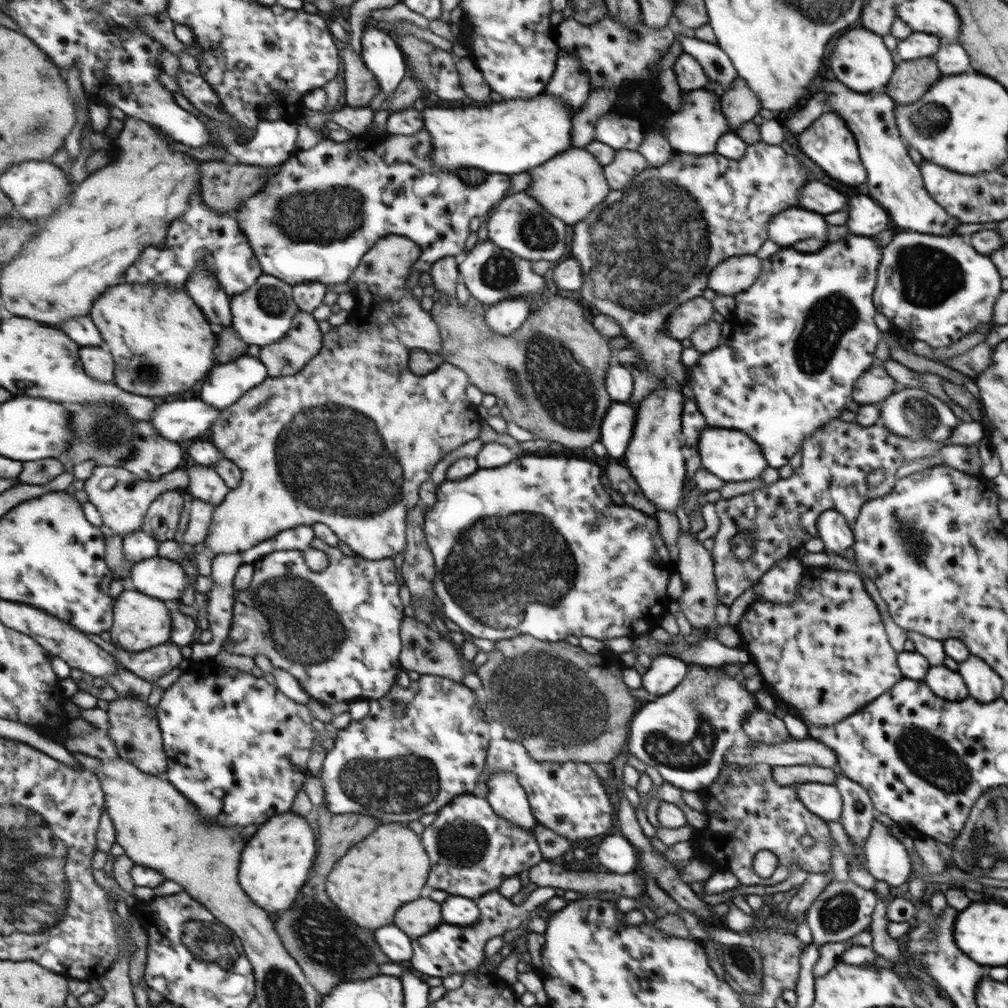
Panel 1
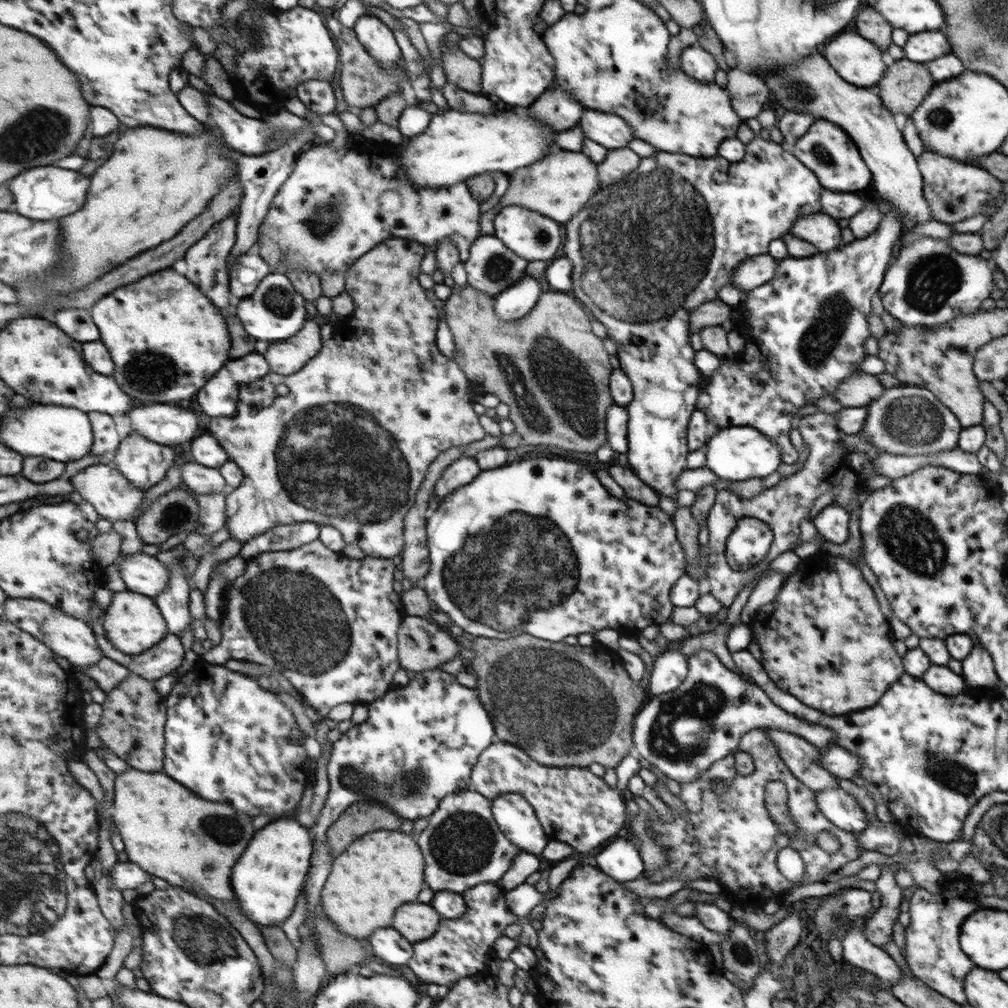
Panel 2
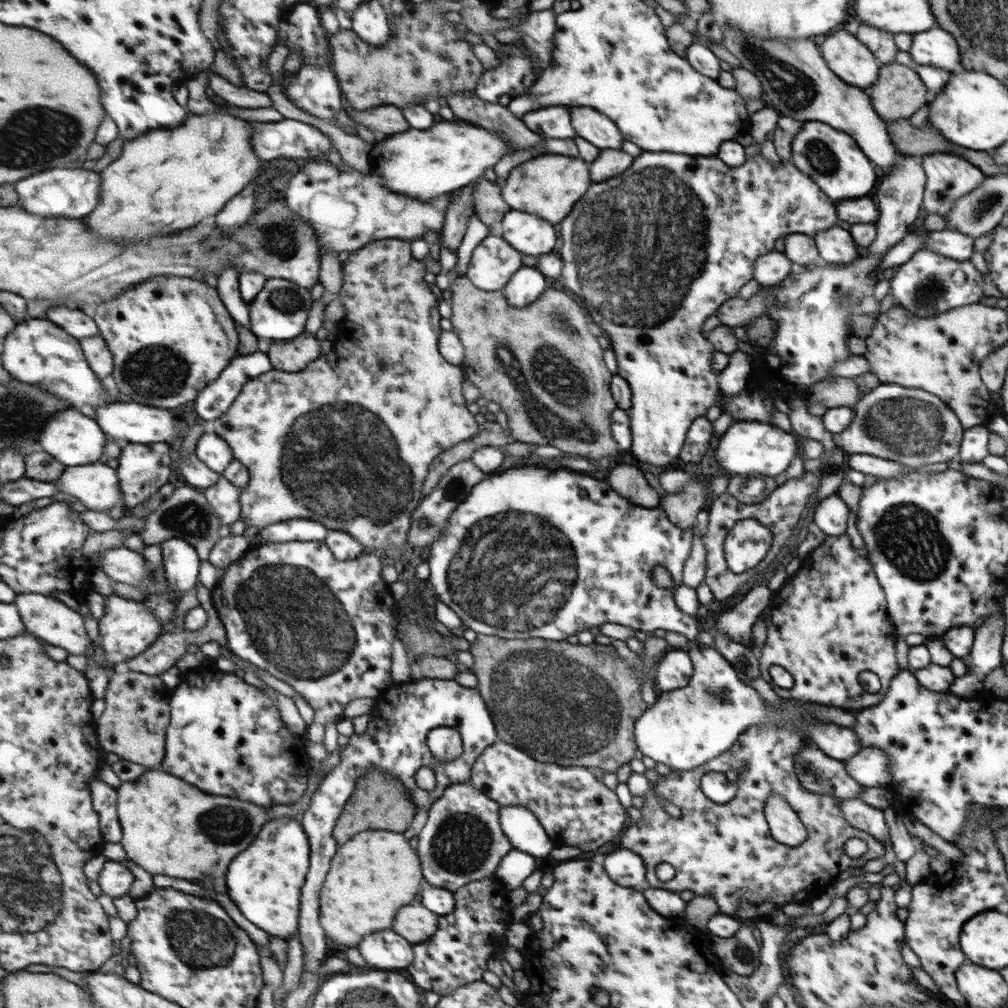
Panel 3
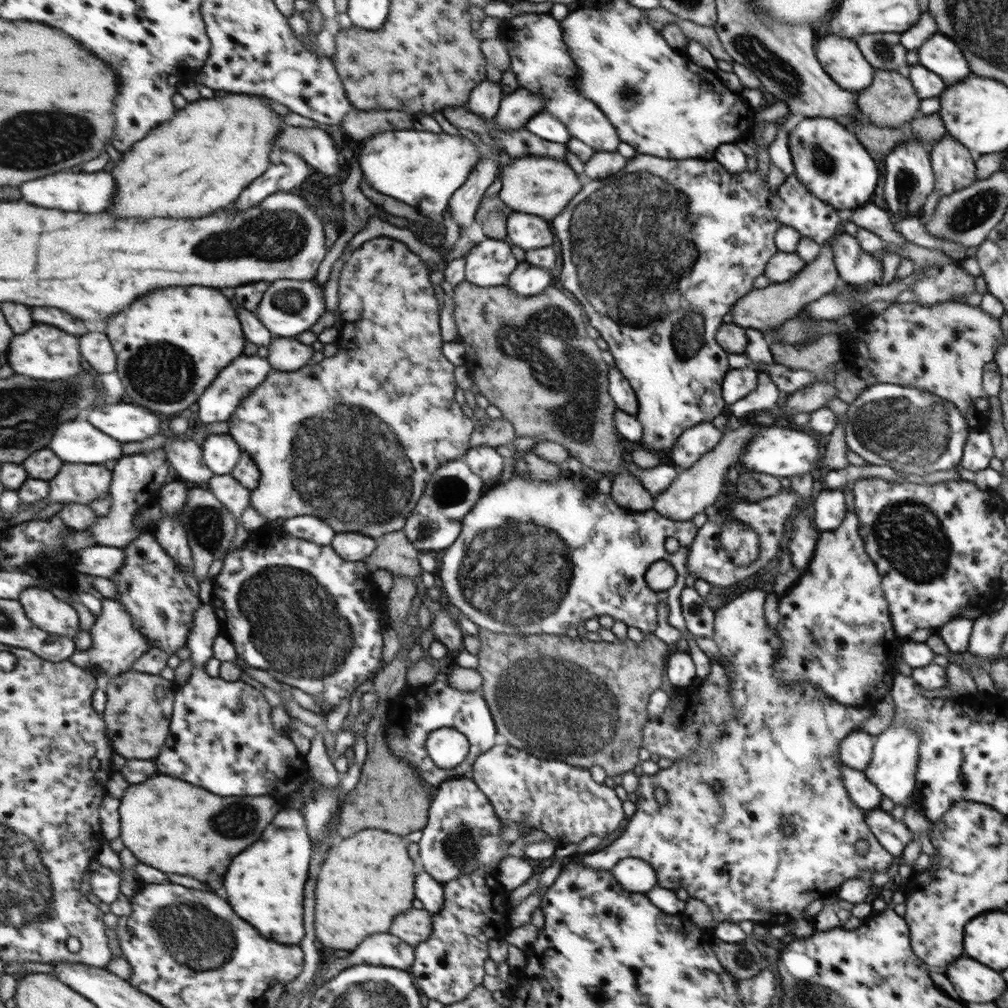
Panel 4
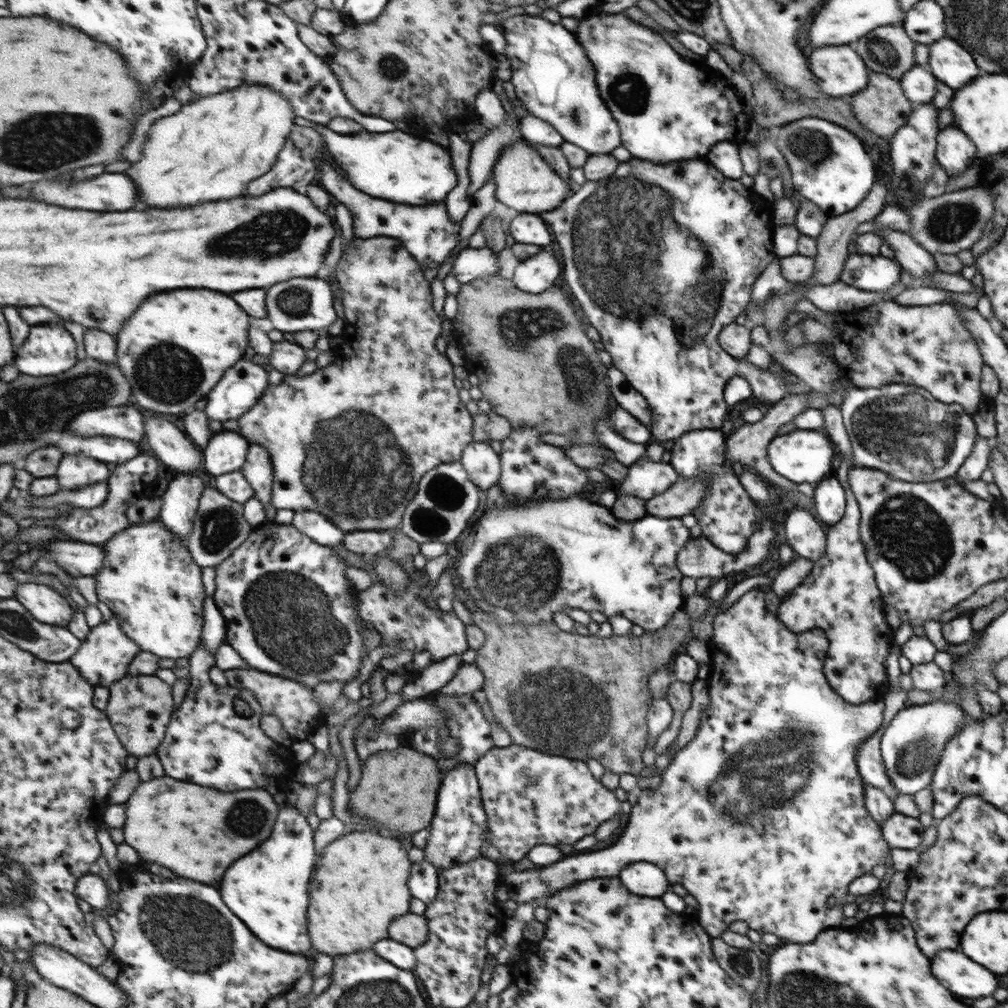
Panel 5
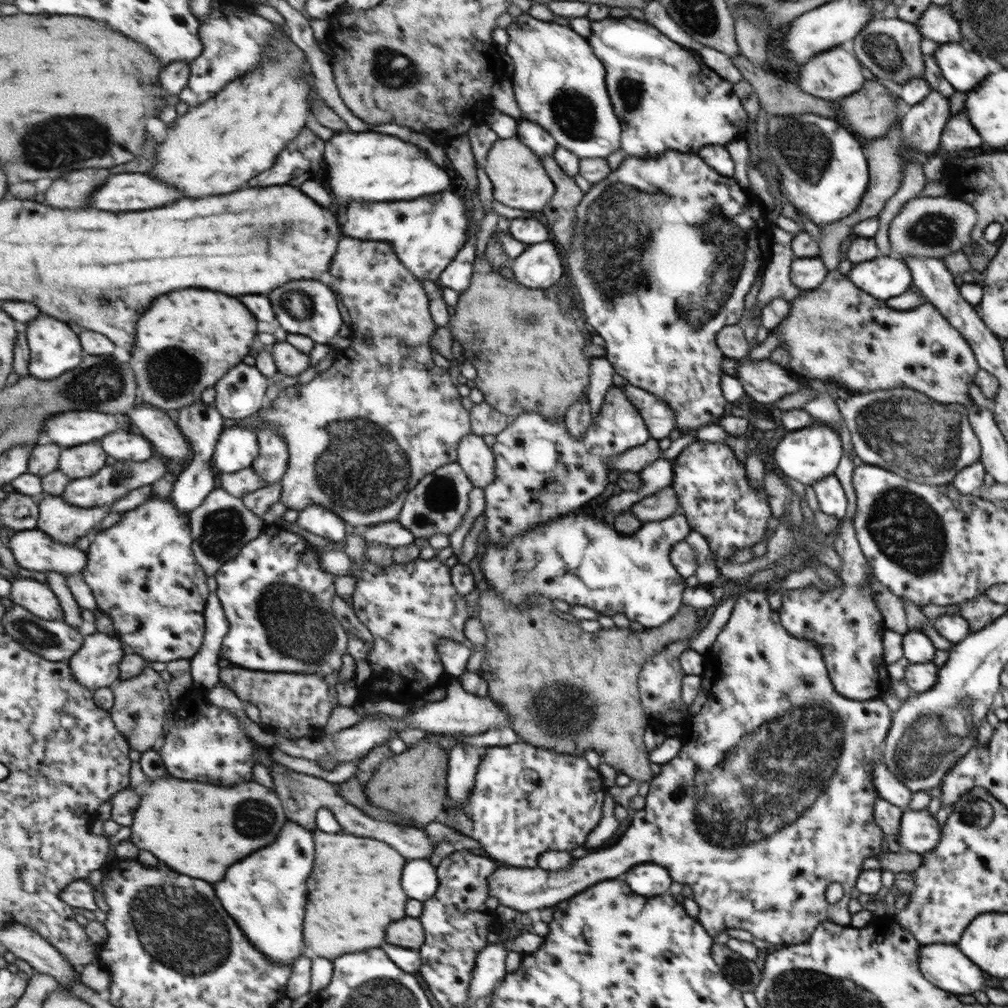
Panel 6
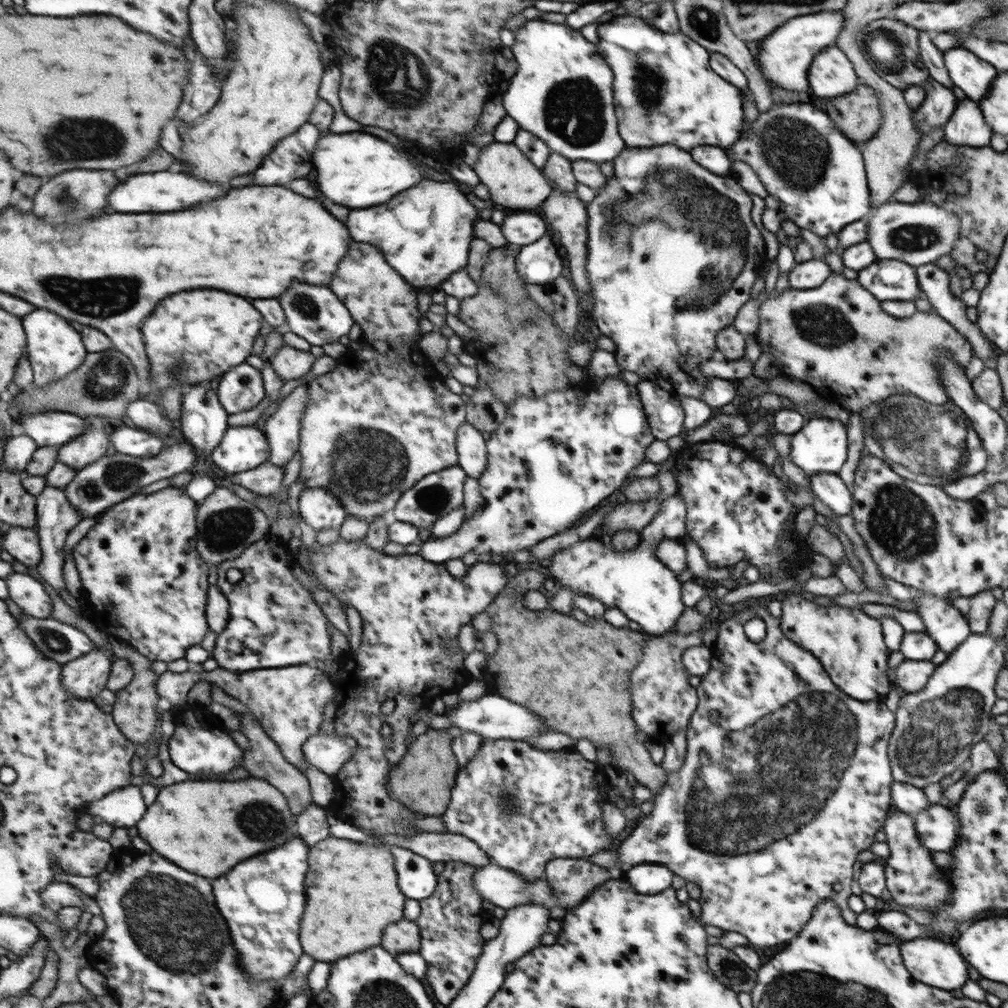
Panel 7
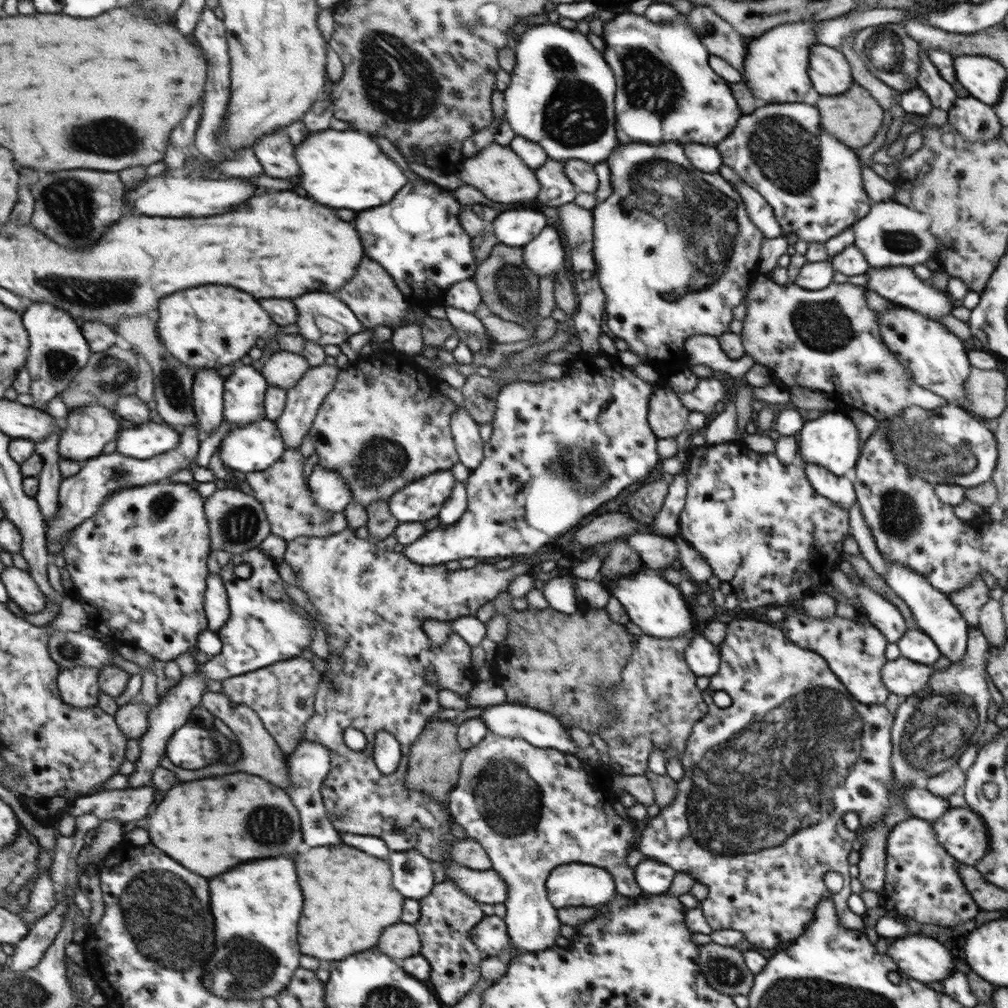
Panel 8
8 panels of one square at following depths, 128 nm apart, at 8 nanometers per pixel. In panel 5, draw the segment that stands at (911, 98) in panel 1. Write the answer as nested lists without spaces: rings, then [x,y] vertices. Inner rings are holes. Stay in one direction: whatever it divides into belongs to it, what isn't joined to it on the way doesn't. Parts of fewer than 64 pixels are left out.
[[[869,72],[869,84],[858,93],[853,93],[848,97],[853,109],[855,119],[871,131],[871,133],[885,138],[890,138],[910,117],[912,102],[905,95],[901,82],[883,73]]]

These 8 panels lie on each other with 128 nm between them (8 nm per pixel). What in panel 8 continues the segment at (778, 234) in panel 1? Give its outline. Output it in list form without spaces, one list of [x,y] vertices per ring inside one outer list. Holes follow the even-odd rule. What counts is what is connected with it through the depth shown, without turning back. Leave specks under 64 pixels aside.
[[[908,266],[869,267],[864,274],[867,276],[866,290],[871,290],[892,304],[911,309],[927,318],[949,314],[953,308],[951,299],[949,300],[945,293],[919,280]]]

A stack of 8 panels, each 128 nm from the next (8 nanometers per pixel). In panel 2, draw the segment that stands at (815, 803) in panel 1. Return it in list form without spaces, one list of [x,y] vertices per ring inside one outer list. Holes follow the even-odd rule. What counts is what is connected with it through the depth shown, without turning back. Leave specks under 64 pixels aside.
[[[839,787],[813,791],[818,808],[835,826],[849,833],[857,833],[871,824],[856,800]]]

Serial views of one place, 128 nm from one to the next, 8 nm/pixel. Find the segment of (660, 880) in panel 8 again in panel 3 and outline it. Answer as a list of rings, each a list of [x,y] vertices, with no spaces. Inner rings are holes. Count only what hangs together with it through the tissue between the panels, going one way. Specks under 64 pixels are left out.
[[[619,847],[619,849],[605,854],[603,858],[599,857],[599,861],[609,878],[618,886],[633,889],[635,885],[641,884],[646,877],[643,860],[629,849]]]

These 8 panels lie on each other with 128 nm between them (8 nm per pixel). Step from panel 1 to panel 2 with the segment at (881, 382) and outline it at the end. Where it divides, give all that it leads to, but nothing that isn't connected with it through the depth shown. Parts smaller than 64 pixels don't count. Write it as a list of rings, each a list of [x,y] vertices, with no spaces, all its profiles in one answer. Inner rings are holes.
[[[859,371],[843,380],[832,397],[842,407],[867,407],[883,394],[884,389],[877,375]]]

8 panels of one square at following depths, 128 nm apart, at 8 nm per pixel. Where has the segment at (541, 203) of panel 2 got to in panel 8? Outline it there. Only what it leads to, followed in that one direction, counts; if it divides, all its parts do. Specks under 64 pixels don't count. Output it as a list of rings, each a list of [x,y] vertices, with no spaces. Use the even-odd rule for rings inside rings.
[[[494,141],[464,160],[459,178],[463,180],[464,184],[476,188],[486,199],[501,204],[535,203],[535,199],[541,192],[541,183],[534,174],[534,170],[525,166],[519,155],[515,154],[515,151],[511,152],[509,146],[503,146]]]

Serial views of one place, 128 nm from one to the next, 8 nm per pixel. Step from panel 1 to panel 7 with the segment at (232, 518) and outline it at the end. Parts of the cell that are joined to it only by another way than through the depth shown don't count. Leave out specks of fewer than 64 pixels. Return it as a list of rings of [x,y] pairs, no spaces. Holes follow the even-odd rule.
[[[355,242],[355,246],[351,246],[351,254],[347,254],[347,258],[343,258],[343,266],[339,266],[339,274],[335,276],[335,282],[331,282],[331,290],[335,291],[335,294],[338,295],[340,299],[347,305],[347,310],[350,312],[350,314],[355,319],[355,324],[359,326],[361,330],[361,336],[357,338],[357,341],[359,343],[359,349],[355,350],[355,352],[351,352],[350,350],[347,350],[345,352],[345,356],[347,357],[347,366],[343,366],[342,364],[338,364],[332,371],[329,371],[328,373],[325,373],[324,375],[319,375],[316,379],[313,379],[309,383],[309,392],[308,392],[308,404],[306,404],[306,408],[304,414],[302,414],[302,422],[301,422],[301,433],[300,433],[300,443],[301,446],[299,447],[301,460],[300,460],[300,472],[299,477],[301,480],[303,480],[303,483],[305,483],[306,488],[319,488],[319,486],[323,486],[323,488],[329,488],[329,492],[333,492],[333,496],[337,498],[337,500],[341,500],[343,502],[343,505],[345,506],[347,510],[347,514],[349,516],[355,516],[355,518],[361,518],[361,520],[369,520],[370,518],[375,518],[375,516],[385,516],[385,512],[387,510],[394,510],[394,505],[397,504],[398,498],[401,496],[402,493],[405,493],[406,490],[409,490],[413,485],[417,484],[419,480],[422,480],[423,477],[426,477],[429,474],[432,473],[438,473],[441,470],[447,469],[455,462],[458,462],[458,454],[455,454],[455,449],[457,446],[453,446],[453,440],[456,440],[457,438],[457,431],[458,427],[462,426],[465,423],[465,406],[463,406],[463,402],[461,402],[461,398],[457,396],[457,394],[453,394],[453,392],[449,392],[445,386],[443,386],[443,380],[441,380],[441,376],[435,372],[435,368],[431,366],[431,362],[425,362],[425,358],[421,356],[421,351],[419,350],[418,346],[416,345],[415,338],[419,338],[419,336],[423,336],[424,333],[419,330],[419,318],[421,318],[421,312],[419,312],[419,308],[417,308],[417,294],[415,294],[415,290],[413,290],[413,287],[408,283],[402,275],[398,273],[386,261],[385,255],[378,249],[378,247],[373,246],[369,243],[363,243],[363,242]],[[377,346],[389,346],[389,348],[393,348],[393,350],[397,350],[397,352],[383,352],[383,354],[379,354],[375,348]],[[391,358],[393,358],[393,362],[399,362],[399,364],[403,364],[405,368],[403,368],[403,372],[405,374],[393,374],[391,376]]]

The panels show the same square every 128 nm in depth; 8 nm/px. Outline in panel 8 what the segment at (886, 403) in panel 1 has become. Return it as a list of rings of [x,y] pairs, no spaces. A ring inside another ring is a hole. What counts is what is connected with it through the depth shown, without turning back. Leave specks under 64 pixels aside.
[[[942,405],[937,410],[927,411],[918,406],[902,409],[900,416],[887,418],[886,425],[887,443],[895,449],[895,454],[902,462],[907,462],[918,474],[923,474],[930,482],[951,483],[962,487],[974,487],[989,482],[997,466],[998,448],[995,434],[990,424],[985,424],[973,418],[961,407]]]

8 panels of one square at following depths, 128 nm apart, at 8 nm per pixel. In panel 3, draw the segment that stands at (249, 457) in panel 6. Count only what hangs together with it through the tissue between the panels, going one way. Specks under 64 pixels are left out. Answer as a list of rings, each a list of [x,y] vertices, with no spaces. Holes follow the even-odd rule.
[[[214,432],[201,435],[195,448],[196,456],[216,472],[223,473],[235,460],[235,452],[225,439]]]

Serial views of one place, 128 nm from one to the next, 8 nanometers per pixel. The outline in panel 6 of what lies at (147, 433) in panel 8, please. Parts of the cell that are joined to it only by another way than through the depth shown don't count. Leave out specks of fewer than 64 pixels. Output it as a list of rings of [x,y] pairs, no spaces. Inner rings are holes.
[[[118,431],[109,434],[101,441],[103,450],[106,450],[109,457],[116,461],[136,461],[142,462],[151,459],[153,454],[153,444],[147,441],[139,432]]]

